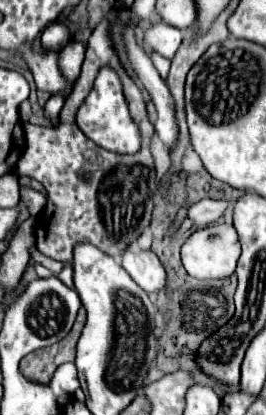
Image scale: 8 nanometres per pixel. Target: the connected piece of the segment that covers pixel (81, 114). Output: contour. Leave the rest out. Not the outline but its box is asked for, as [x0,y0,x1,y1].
[76,67,140,153]

